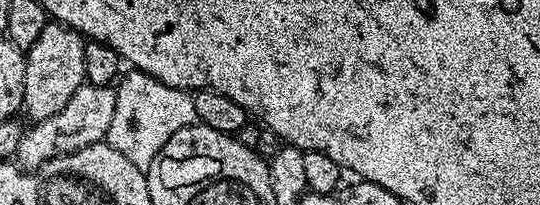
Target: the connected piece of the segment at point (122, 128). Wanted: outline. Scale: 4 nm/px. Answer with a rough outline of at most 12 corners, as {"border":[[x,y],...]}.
{"border":[[126,70],[107,142],[148,169],[197,122],[190,92]]}

